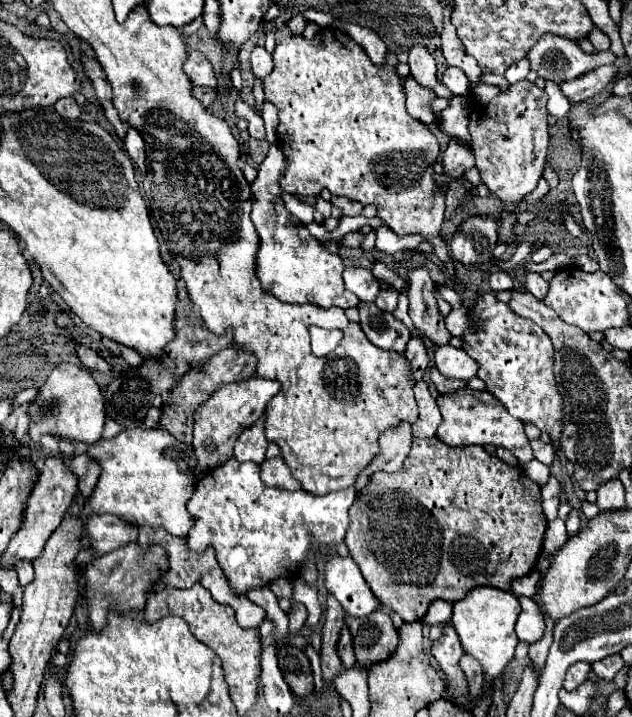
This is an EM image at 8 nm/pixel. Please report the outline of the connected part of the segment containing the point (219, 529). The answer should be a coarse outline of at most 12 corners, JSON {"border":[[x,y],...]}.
{"border":[[232,457],[196,481],[186,545],[234,593],[344,539],[354,485],[270,489]]}

